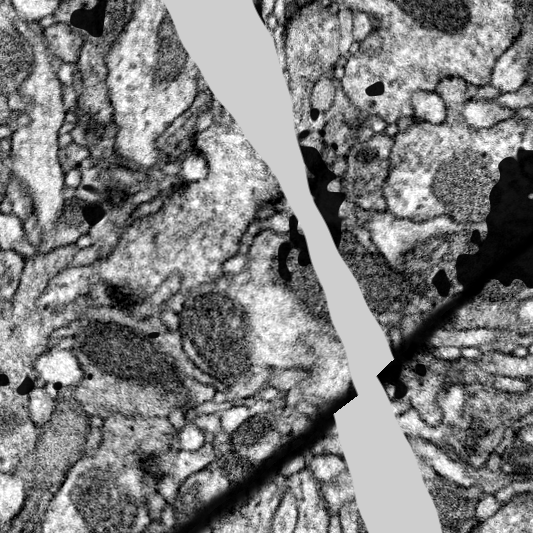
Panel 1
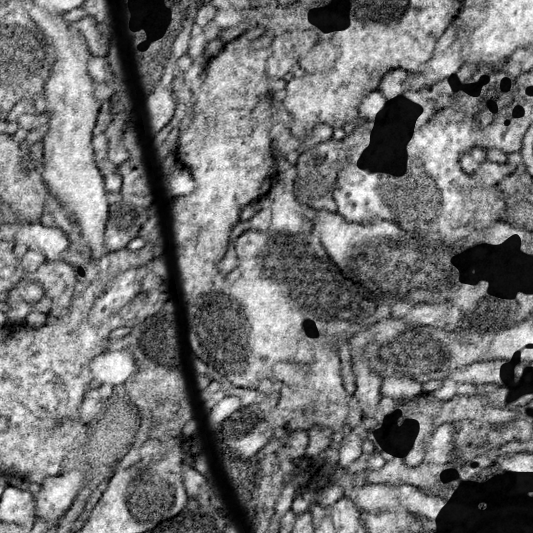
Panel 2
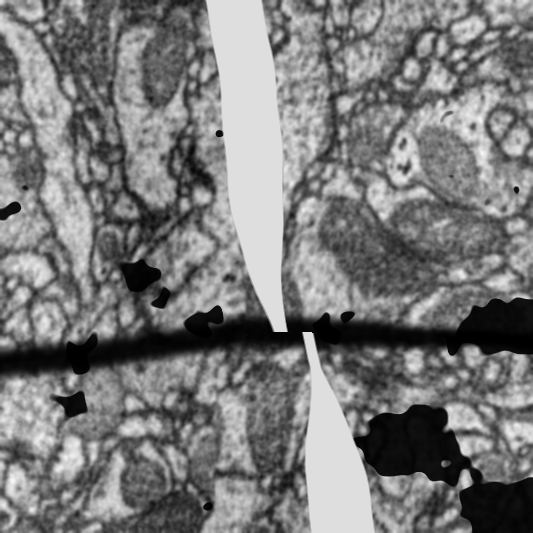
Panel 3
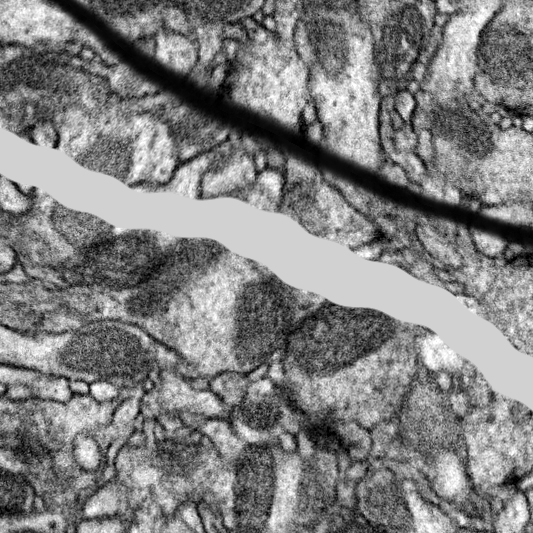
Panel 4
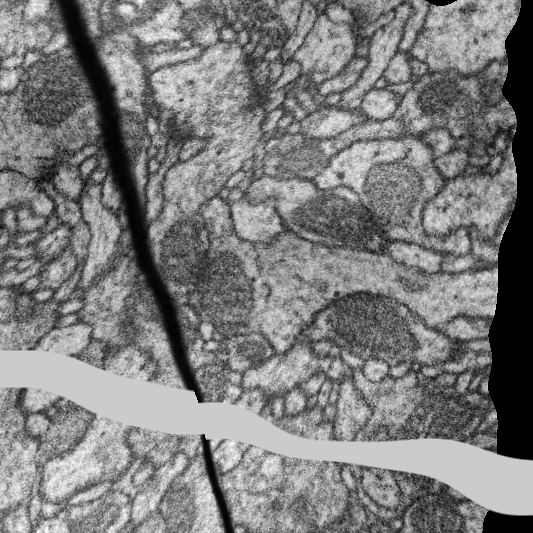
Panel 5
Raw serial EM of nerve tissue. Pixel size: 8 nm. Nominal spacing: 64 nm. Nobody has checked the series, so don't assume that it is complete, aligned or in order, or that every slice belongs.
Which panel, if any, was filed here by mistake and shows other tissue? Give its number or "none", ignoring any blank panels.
none

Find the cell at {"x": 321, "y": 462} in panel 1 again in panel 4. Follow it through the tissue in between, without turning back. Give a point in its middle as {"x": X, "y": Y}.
{"x": 105, "y": 502}

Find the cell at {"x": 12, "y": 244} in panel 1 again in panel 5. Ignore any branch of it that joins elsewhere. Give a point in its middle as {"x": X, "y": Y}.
{"x": 11, "y": 190}

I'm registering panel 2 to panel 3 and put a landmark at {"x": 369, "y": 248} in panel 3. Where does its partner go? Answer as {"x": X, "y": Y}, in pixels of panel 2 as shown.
{"x": 319, "y": 280}

